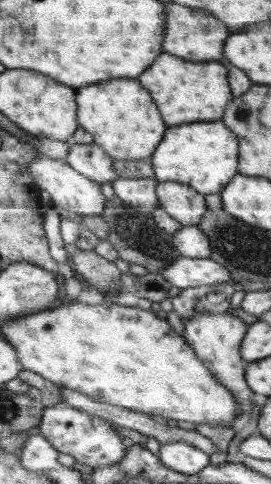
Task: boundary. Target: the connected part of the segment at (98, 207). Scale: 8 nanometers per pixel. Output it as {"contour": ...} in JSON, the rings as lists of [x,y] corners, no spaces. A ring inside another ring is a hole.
{"contour":[[[40,154],[31,163],[30,169],[44,195],[55,200],[55,206],[61,210],[69,209],[82,216],[104,215],[108,199],[102,193],[102,183],[90,179],[77,168],[72,167],[67,159],[54,159]]]}

